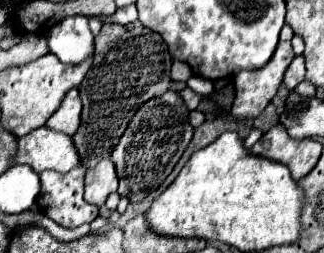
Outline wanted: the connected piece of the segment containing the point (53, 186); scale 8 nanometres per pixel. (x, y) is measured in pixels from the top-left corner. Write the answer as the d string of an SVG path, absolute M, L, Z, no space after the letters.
M75 168L65 174L53 170L41 174L37 206L63 228L77 228L99 216L99 208L83 200L83 176L85 168Z

